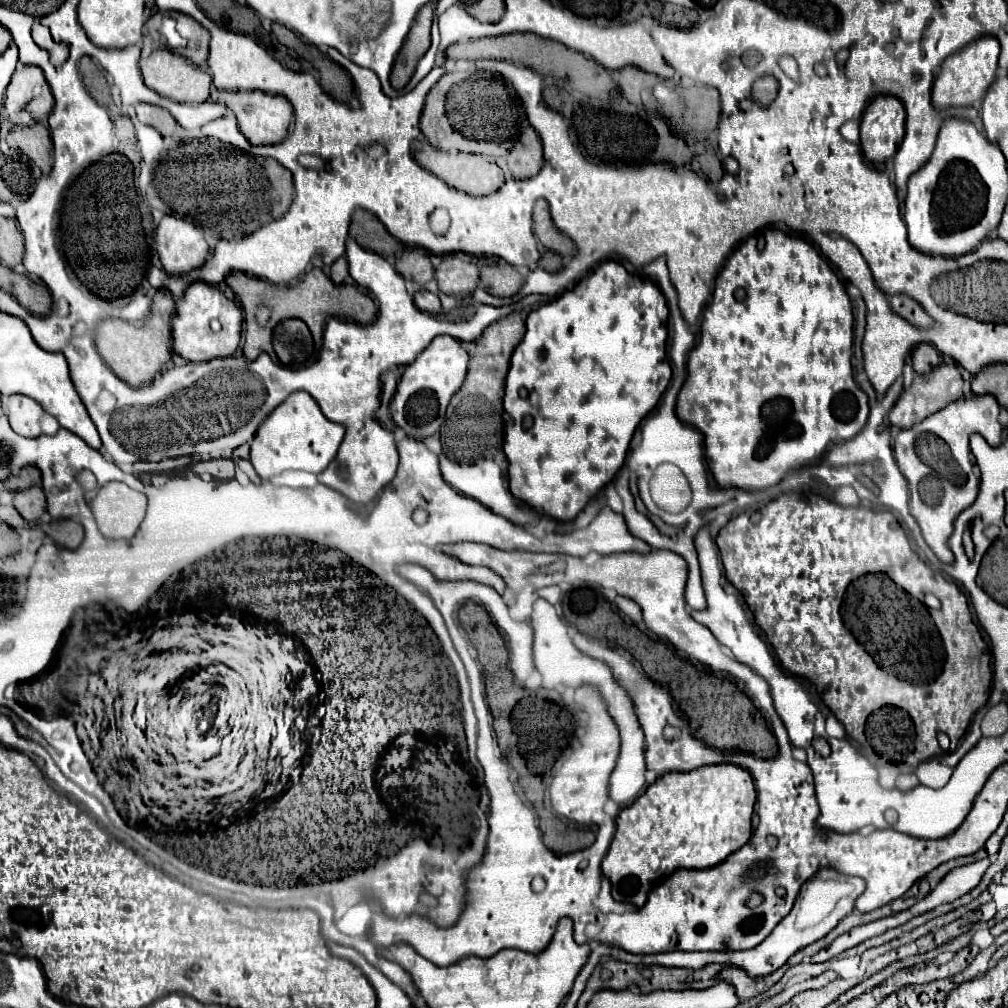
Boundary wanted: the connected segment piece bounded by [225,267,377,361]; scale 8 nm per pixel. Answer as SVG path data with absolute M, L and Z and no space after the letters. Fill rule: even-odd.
M313 267L303 281L299 281L299 285L287 285L287 287L279 287L279 285L271 285L267 281L259 281L257 277L247 277L243 273L233 273L231 277L227 277L225 281L231 291L235 293L243 313L245 313L245 345L243 345L243 355L249 361L255 361L261 353L269 353L273 359L273 343L271 343L271 331L273 327L287 319L287 317L299 317L301 321L307 323L313 339L317 343L321 343L323 339L323 327L327 323L327 319L331 317L339 317L339 319L351 319L359 325L367 325L373 323L377 317L377 305L373 303L373 299L365 293L361 293L357 287L353 285L333 285L333 281L317 267ZM267 305L271 309L271 317L267 321L265 327L259 327L257 323L257 307Z

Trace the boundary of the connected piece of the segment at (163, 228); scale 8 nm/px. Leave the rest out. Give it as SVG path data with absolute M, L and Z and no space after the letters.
M165 215L155 229L155 249L169 275L187 275L199 269L209 257L203 233L189 221Z

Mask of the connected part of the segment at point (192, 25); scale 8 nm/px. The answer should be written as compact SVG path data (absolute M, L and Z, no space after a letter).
M167 13L177 21L177 33L185 39L185 47L177 47L171 51L181 53L197 67L205 67L209 57L209 33L203 29L193 17L187 17L183 13Z

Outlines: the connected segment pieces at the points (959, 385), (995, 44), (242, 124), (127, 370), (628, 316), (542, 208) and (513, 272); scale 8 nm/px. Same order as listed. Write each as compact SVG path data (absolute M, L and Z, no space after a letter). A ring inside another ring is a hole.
M943 363L943 365L939 365L939 369L931 371L925 377L915 375L911 387L905 389L905 393L901 393L901 397L893 405L893 409L889 413L889 423L899 427L899 429L909 429L915 423L919 423L925 417L941 411L945 405L949 405L949 403L953 403L953 401L957 401L961 397L963 397L963 377L959 373L959 367Z
M981 37L961 49L959 53L945 59L931 93L931 103L935 109L947 109L947 107L969 107L985 97L989 85L995 79L997 71L997 59L999 59L999 41L995 37Z
M237 91L225 95L225 105L235 113L241 133L251 145L275 145L281 143L293 121L293 107L283 95L267 95L263 91Z
M159 289L155 299L159 301L153 305L153 313L147 325L135 327L121 319L105 319L95 329L95 345L99 355L113 369L113 373L131 387L149 385L171 359L171 317L175 313L175 305L171 303L173 297L169 291Z
M605 261L601 263L587 279L579 281L571 291L565 291L557 301L547 303L535 311L529 313L527 317L527 333L523 341L517 345L513 357L511 357L511 367L507 373L505 381L505 397L503 397L503 409L505 409L505 437L503 437L503 451L509 461L509 489L513 497L519 501L527 503L531 509L555 519L555 521L573 521L579 511L615 477L615 473L621 469L625 463L627 451L631 437L639 425L639 421L655 409L659 403L663 391L669 385L671 379L671 365L669 359L665 359L665 341L667 341L667 303L663 293L651 283L651 281L639 281L639 277L631 275L625 271L625 267L617 261ZM531 417L533 425L525 427L523 419Z
M539 199L535 203L535 209L533 209L533 227L535 227L535 235L537 239L541 241L541 245L553 253L559 253L563 257L573 257L577 253L577 247L575 243L563 235L551 221L551 215L549 215L549 205L545 199Z
M493 265L481 269L481 287L491 295L511 297L523 287L523 275L511 265Z

